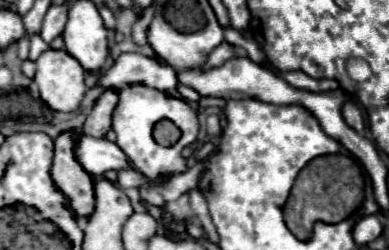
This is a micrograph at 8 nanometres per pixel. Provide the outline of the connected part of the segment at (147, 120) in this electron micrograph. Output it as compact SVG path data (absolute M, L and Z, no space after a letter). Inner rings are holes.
M131 85L129 89L119 91L119 105L113 113L113 131L117 133L117 145L125 151L133 169L141 171L145 177L153 181L159 181L165 175L175 175L187 169L187 163L181 157L181 151L187 145L197 141L199 119L195 109L185 99L177 99L163 91L149 89L143 85ZM159 119L171 119L175 125L181 127L181 139L175 145L163 147L153 139L153 127Z

